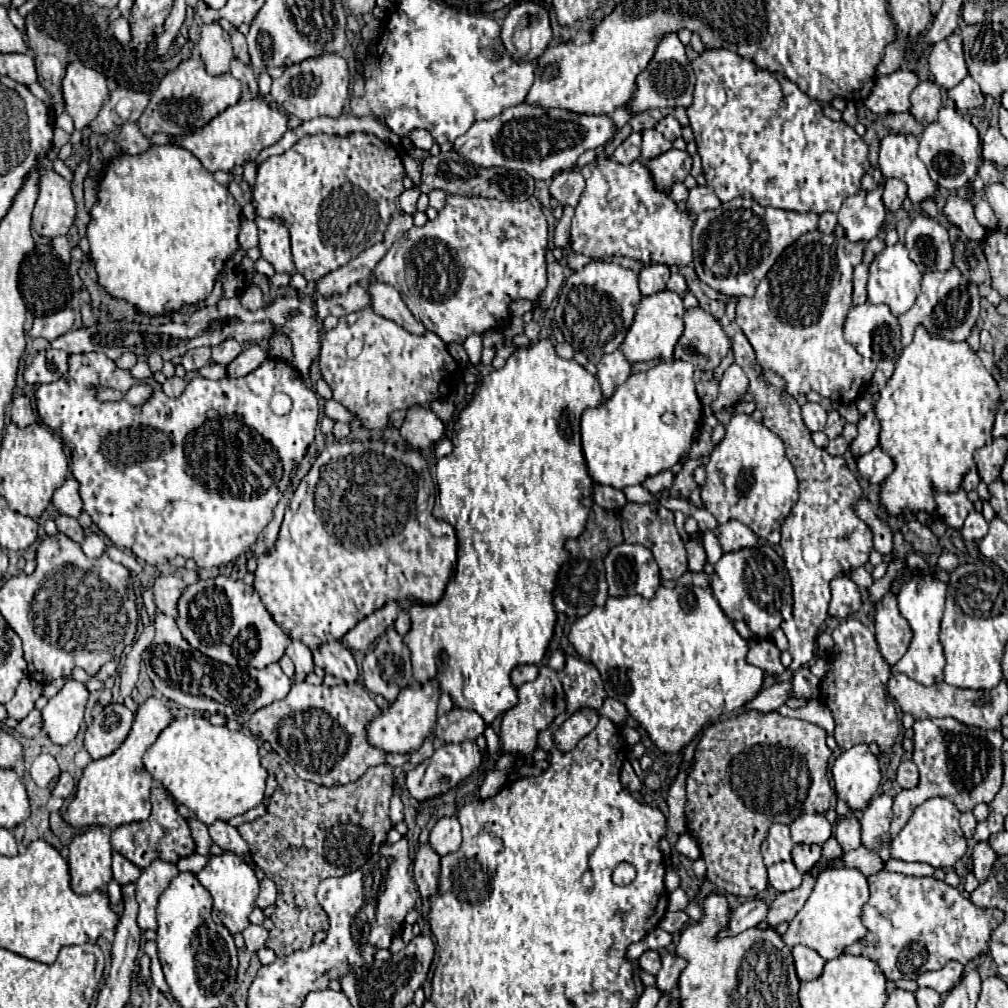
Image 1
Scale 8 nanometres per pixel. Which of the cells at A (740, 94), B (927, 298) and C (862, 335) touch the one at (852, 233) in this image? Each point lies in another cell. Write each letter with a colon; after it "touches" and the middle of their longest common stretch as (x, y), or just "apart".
A: touches (846, 197)
B: apart
C: apart

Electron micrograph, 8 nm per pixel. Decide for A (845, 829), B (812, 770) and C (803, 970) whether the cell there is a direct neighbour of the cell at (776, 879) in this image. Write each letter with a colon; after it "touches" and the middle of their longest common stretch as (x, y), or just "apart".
A: apart
B: touches (767, 875)
C: apart

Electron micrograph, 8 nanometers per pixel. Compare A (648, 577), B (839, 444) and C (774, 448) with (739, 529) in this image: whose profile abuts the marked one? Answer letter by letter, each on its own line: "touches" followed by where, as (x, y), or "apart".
A: apart
B: apart
C: touches (745, 525)

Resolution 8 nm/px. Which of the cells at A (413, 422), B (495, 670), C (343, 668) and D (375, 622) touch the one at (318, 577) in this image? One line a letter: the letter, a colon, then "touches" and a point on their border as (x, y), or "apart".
A: touches (414, 449)
B: touches (455, 537)
C: touches (326, 642)
D: touches (371, 613)

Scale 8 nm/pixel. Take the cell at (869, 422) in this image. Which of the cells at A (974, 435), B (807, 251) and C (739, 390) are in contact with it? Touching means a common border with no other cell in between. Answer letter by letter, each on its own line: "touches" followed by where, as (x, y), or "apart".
A: touches (879, 423)
B: touches (861, 396)
C: apart

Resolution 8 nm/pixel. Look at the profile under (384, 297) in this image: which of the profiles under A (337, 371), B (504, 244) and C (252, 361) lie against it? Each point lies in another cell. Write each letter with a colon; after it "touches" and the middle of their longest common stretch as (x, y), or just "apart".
A: touches (397, 323)
B: touches (413, 315)
C: apart

